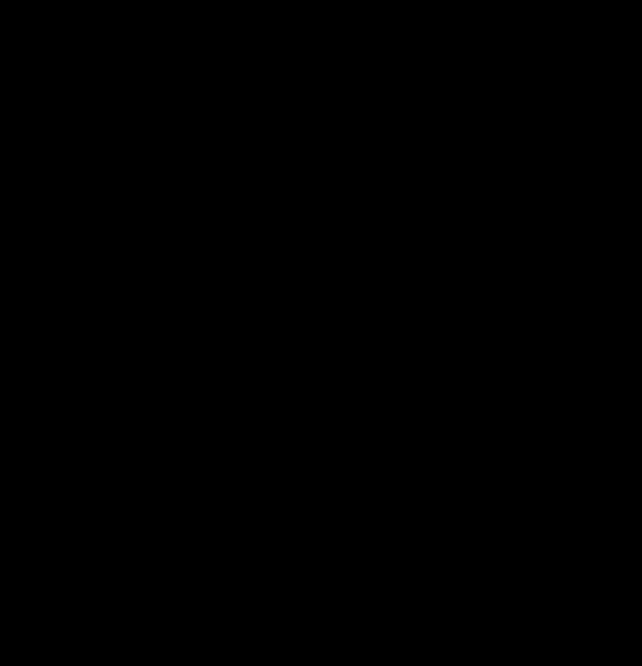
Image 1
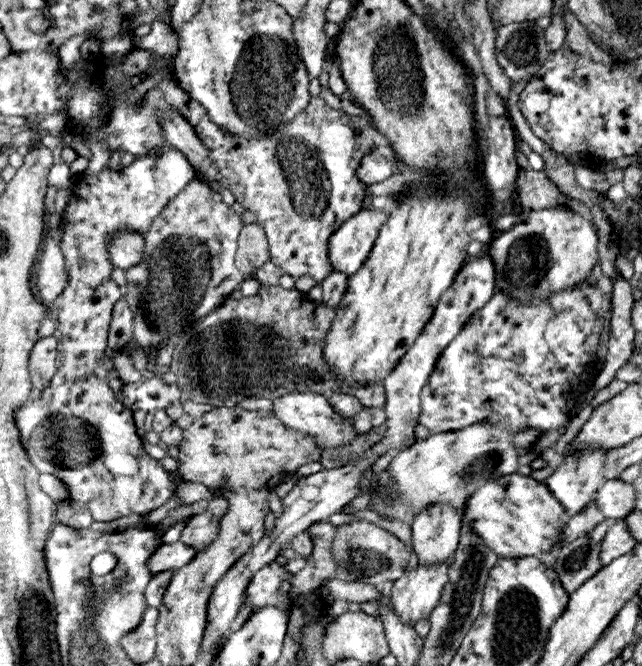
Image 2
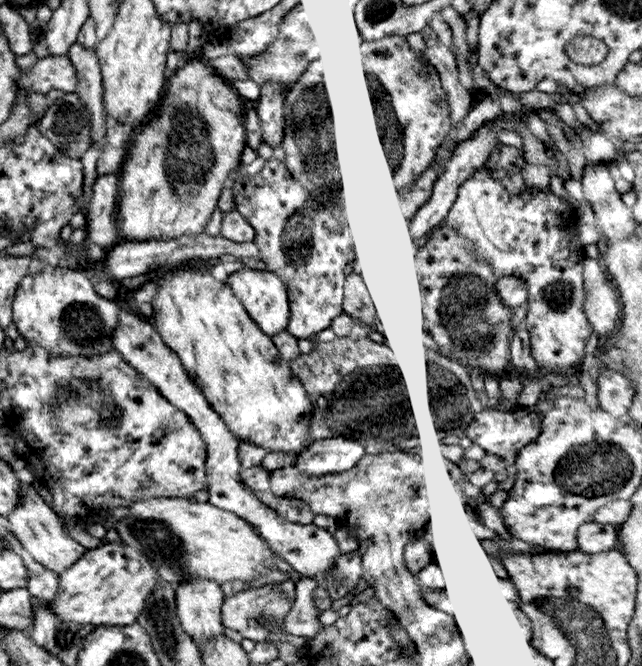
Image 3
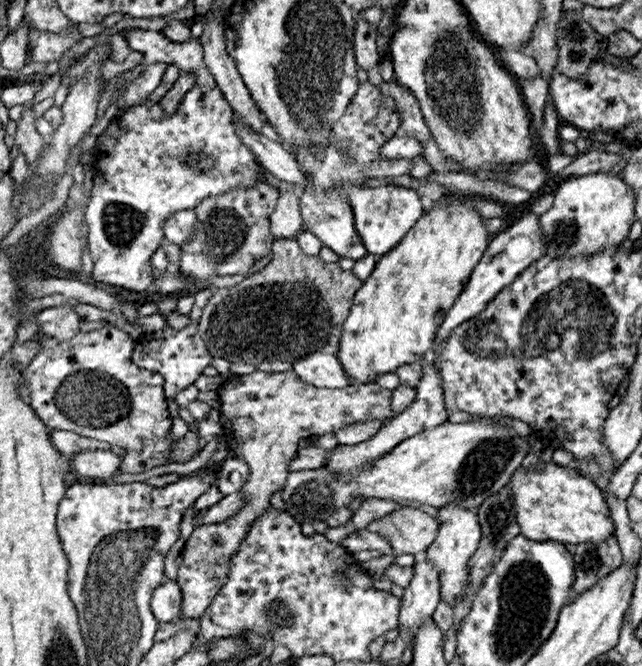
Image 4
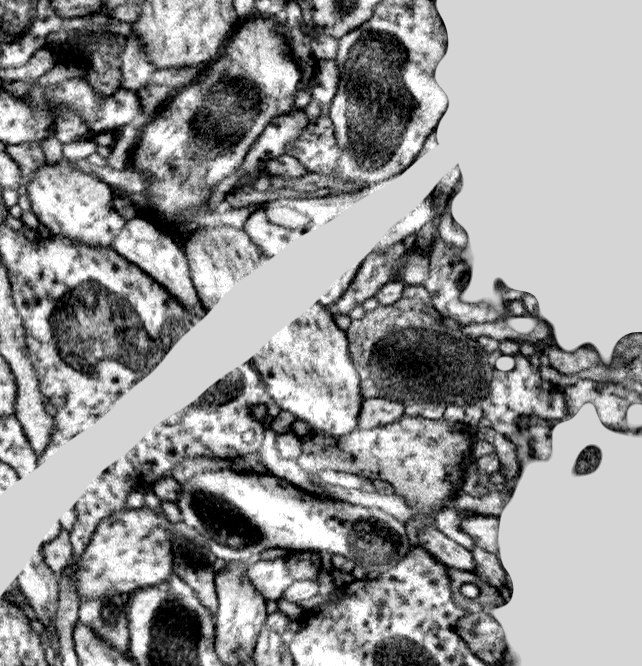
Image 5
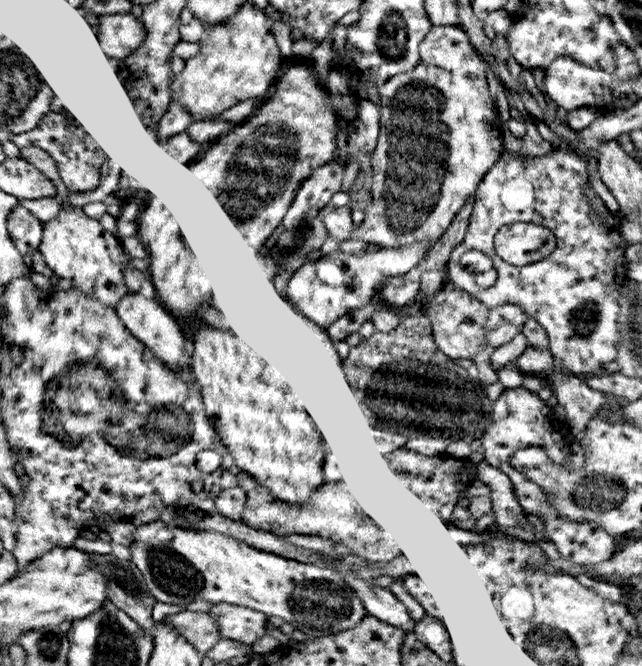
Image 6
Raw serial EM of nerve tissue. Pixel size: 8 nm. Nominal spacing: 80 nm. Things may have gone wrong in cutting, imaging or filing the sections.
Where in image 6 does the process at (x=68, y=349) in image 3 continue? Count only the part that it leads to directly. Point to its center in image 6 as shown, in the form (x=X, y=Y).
(x=80, y=248)

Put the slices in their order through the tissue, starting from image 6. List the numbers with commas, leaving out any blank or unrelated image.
6, 5, 4, 3, 2

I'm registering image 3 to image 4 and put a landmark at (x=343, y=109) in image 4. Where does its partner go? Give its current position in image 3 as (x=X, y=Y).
(x=299, y=194)

